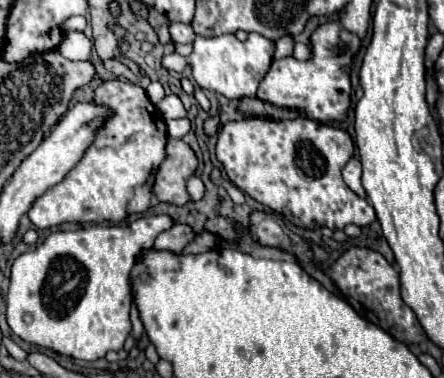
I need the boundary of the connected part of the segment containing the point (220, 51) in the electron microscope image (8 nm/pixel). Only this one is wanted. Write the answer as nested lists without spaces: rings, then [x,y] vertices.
[[[234,34],[214,36],[214,38],[196,38],[194,50],[188,56],[188,64],[192,66],[194,82],[200,88],[214,90],[226,98],[246,98],[256,96],[260,80],[266,76],[270,64],[272,64],[274,44],[272,40],[260,36],[260,34],[248,34],[246,42],[240,42]]]

